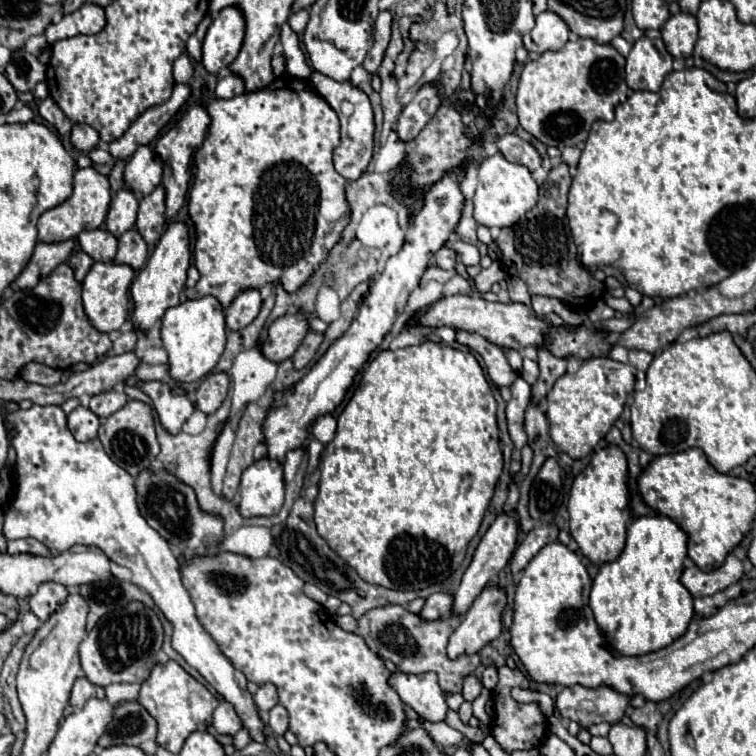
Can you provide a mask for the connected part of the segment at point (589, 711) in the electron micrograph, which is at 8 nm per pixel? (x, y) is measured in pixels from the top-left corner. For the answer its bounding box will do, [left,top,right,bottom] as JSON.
[555,686,629,728]

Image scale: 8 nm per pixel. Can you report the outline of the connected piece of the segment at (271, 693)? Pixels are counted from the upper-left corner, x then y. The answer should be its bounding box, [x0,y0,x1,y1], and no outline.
[253,682,279,712]

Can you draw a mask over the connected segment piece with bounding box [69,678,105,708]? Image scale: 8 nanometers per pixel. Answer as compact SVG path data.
M77 678L73 690L71 690L71 706L81 708L89 698L103 698L105 690L101 686L91 684L87 678Z

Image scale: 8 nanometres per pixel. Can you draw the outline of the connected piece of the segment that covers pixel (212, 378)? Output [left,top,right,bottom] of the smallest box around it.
[195,372,229,414]

